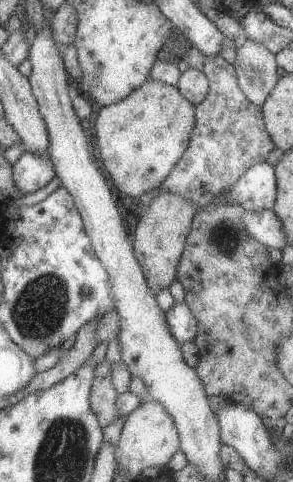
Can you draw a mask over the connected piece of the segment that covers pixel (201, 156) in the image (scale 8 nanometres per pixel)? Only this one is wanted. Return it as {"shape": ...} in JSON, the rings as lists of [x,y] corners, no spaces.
{"shape":[[[196,46],[191,47],[186,60],[191,69],[201,71],[208,78],[209,92],[205,100],[195,106],[195,126],[187,150],[157,189],[140,196],[144,208],[157,196],[157,193],[165,190],[187,197],[198,206],[206,205],[211,198],[230,189],[251,166],[265,162],[268,154],[276,147],[267,132],[262,107],[252,103],[240,89],[237,73],[232,64],[219,53],[209,56],[203,54]]]}

